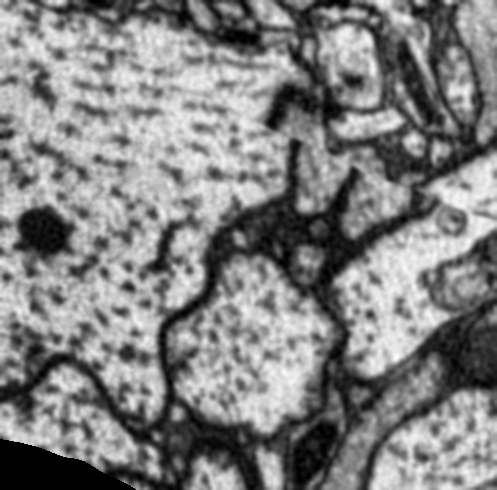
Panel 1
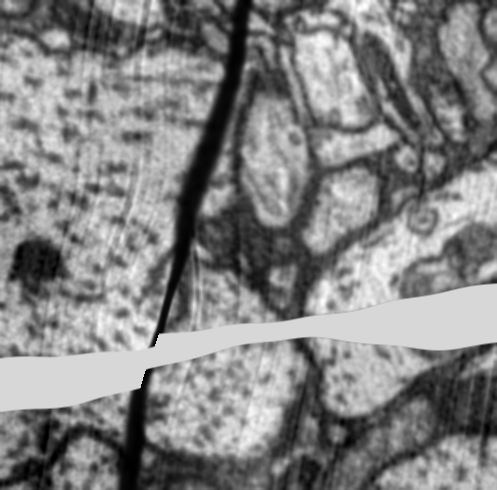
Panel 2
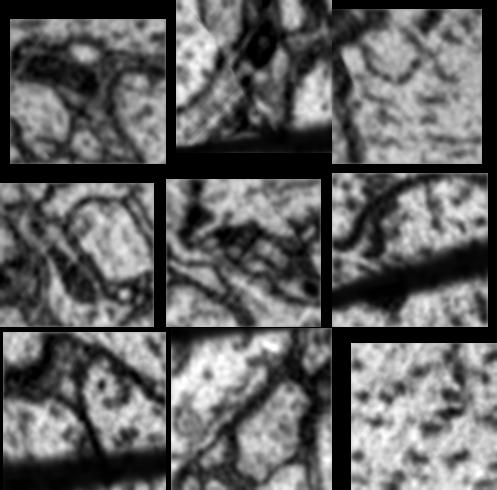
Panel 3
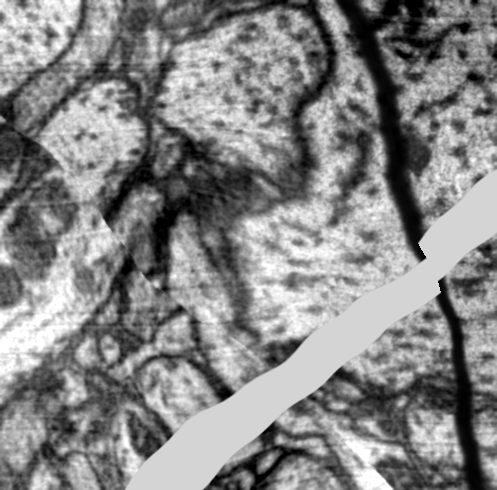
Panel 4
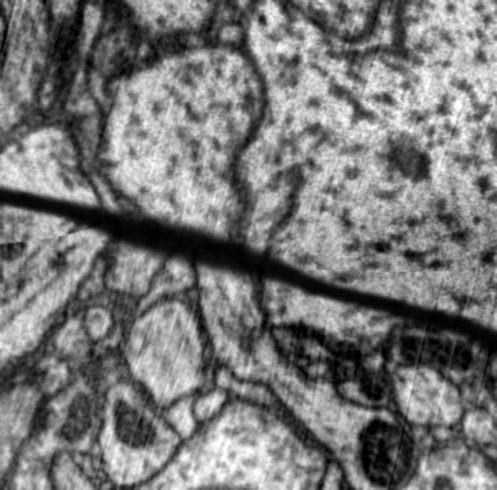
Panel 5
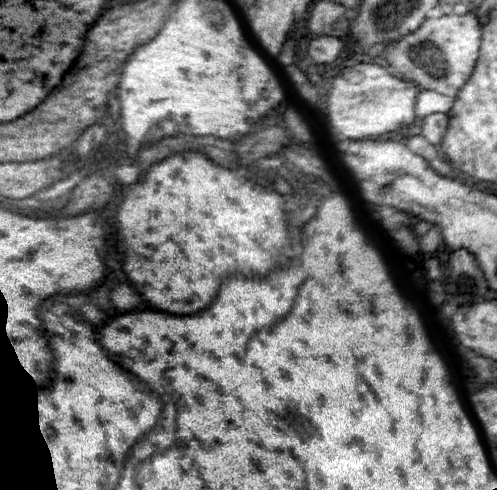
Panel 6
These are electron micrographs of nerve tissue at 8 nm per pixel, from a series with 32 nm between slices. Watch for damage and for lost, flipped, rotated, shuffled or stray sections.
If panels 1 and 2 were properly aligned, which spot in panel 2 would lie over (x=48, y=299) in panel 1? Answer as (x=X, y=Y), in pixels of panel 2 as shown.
(x=48, y=327)

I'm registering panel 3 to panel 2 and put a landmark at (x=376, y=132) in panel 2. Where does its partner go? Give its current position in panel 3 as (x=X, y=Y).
(x=66, y=205)

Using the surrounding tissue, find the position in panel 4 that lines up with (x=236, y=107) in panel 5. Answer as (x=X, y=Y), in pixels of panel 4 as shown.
(x=304, y=63)

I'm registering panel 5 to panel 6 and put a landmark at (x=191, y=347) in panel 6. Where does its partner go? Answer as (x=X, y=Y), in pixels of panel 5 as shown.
(x=299, y=82)

